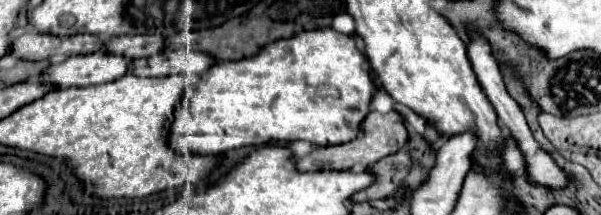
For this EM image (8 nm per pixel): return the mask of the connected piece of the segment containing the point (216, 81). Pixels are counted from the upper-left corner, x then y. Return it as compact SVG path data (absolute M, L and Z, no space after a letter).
M332 28L298 32L288 40L278 40L262 48L254 58L220 62L210 68L194 94L186 96L170 124L170 146L182 154L224 154L242 146L262 146L272 140L308 140L320 146L344 144L362 134L362 122L376 92L372 74L364 68L366 56L356 44L356 36Z

